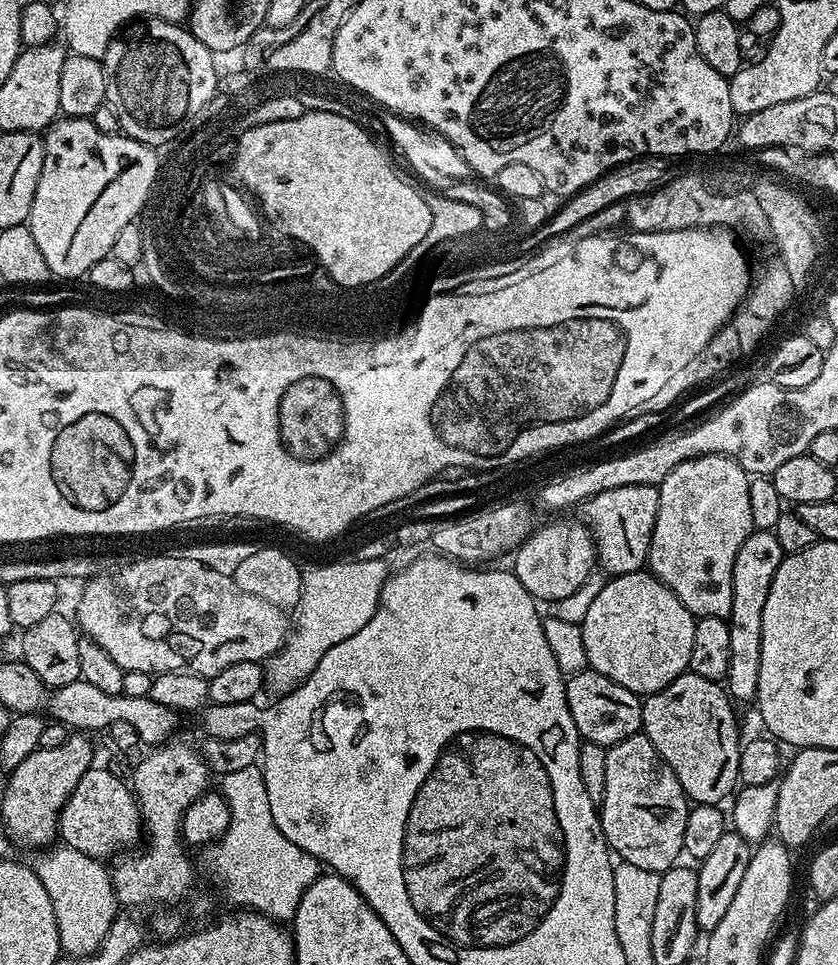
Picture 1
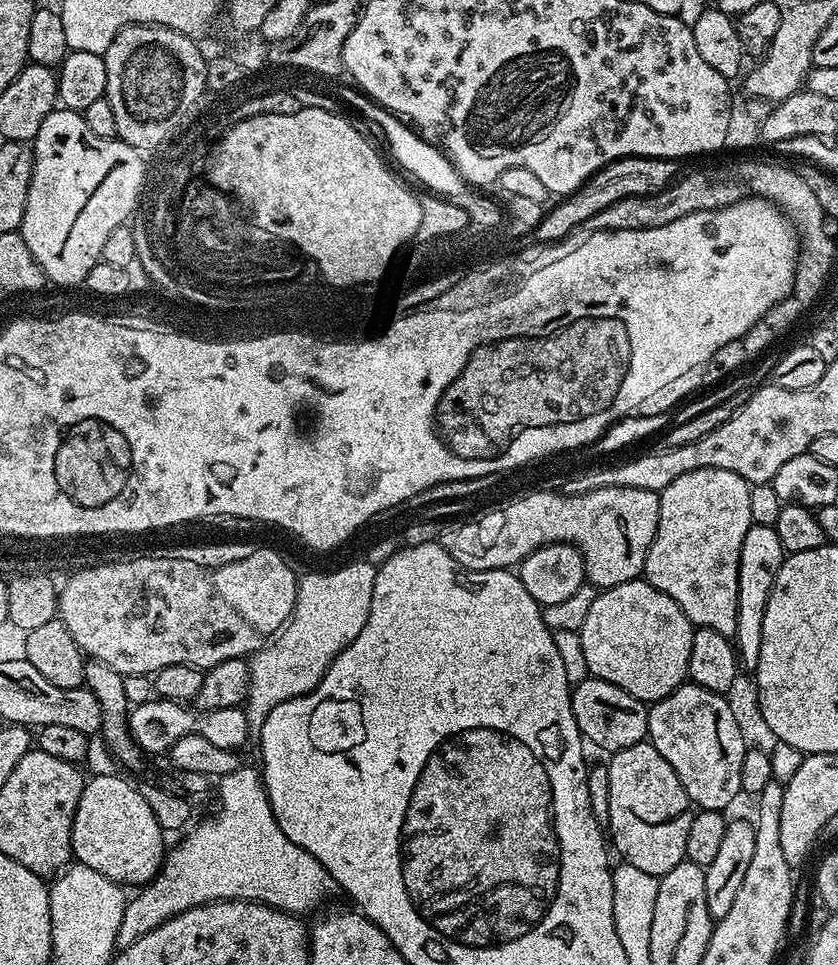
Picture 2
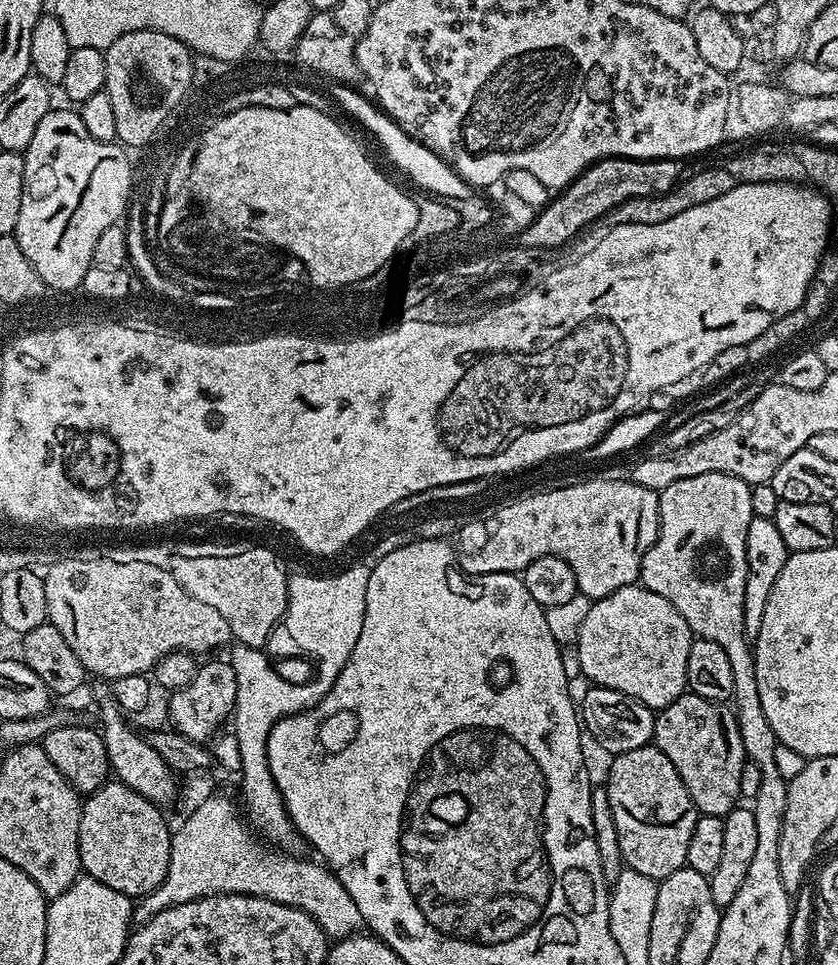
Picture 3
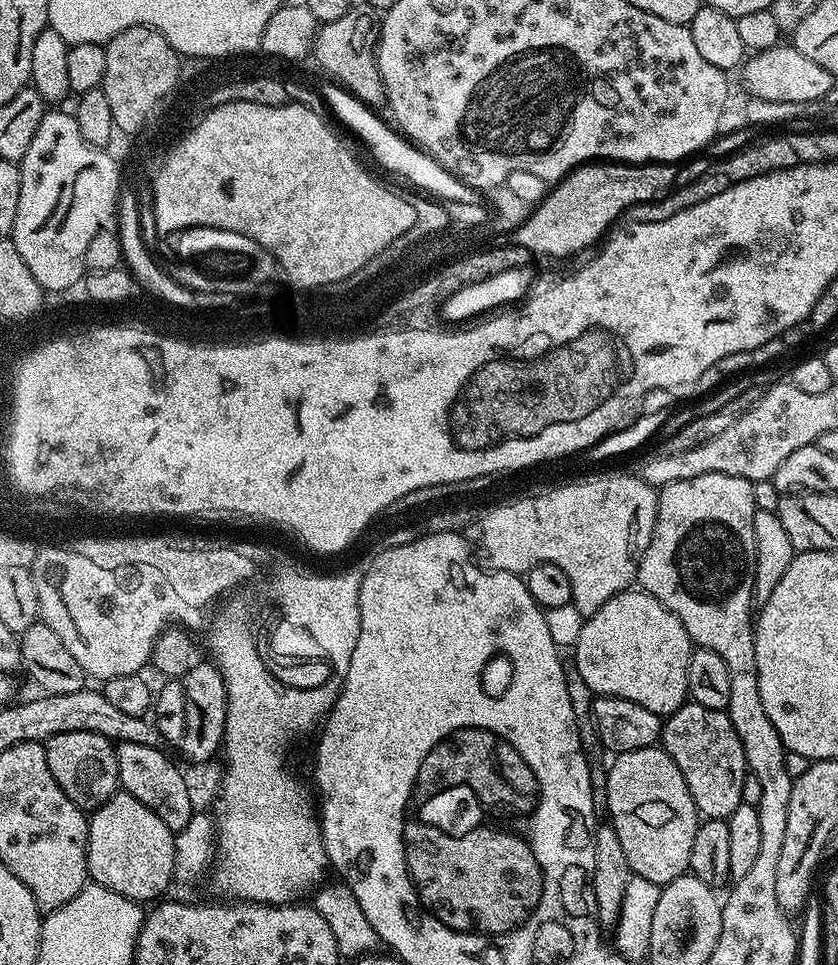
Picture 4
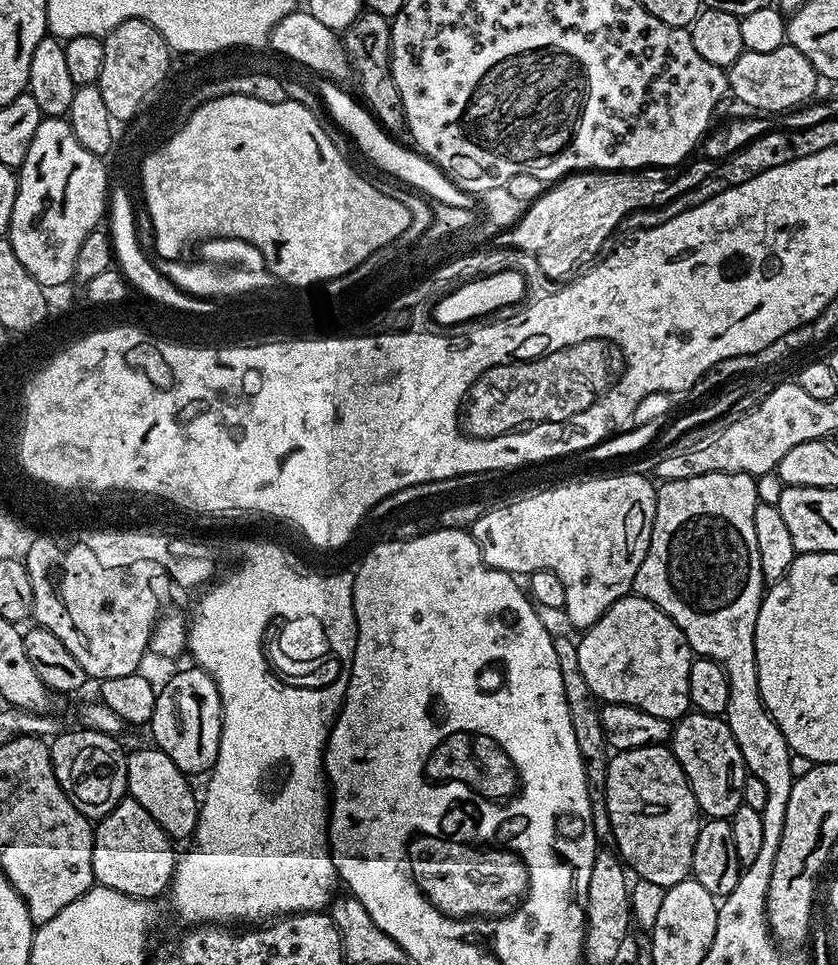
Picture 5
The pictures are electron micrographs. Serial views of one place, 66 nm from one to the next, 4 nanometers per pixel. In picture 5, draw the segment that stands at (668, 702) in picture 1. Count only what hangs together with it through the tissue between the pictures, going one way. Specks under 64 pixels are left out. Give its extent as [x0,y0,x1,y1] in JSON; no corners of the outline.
[670,710,746,820]

